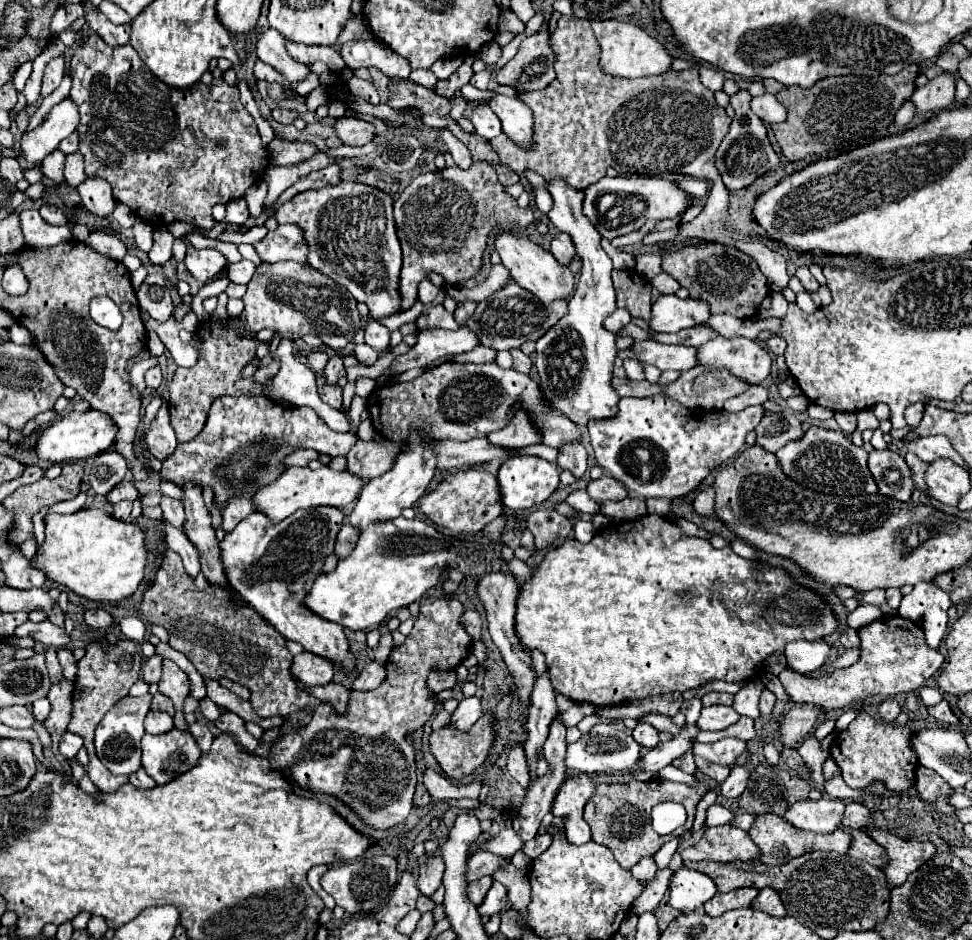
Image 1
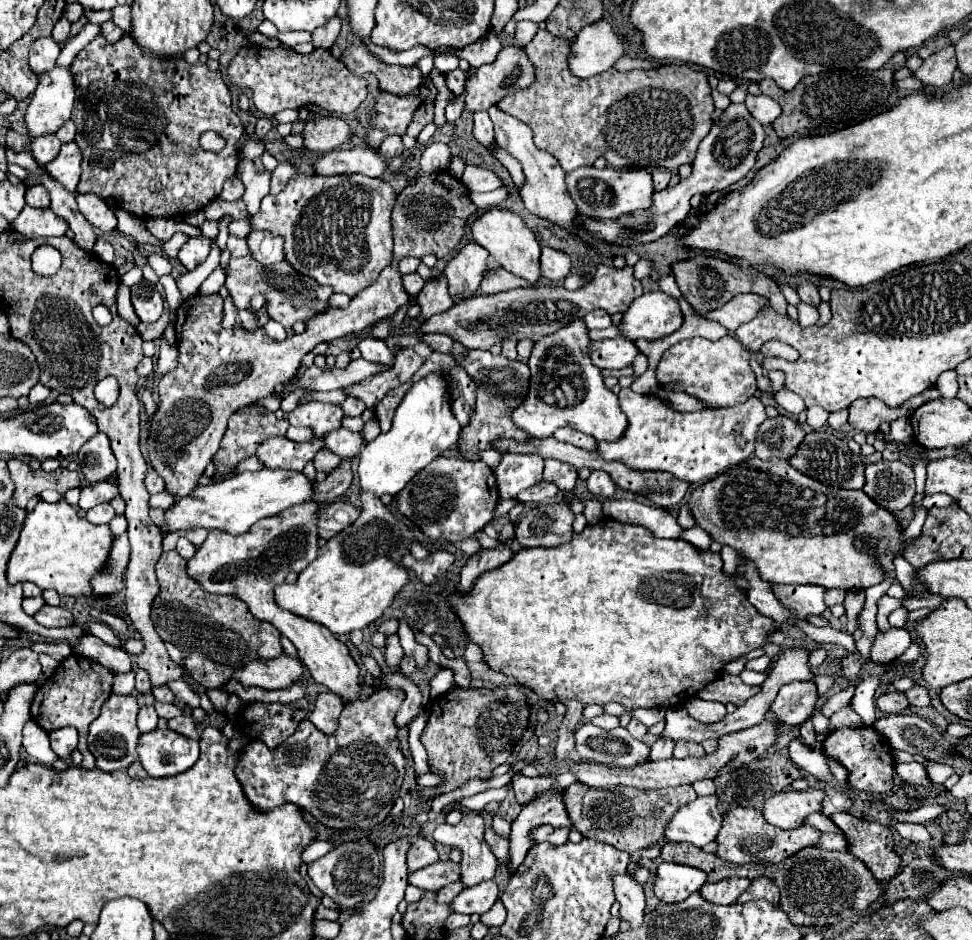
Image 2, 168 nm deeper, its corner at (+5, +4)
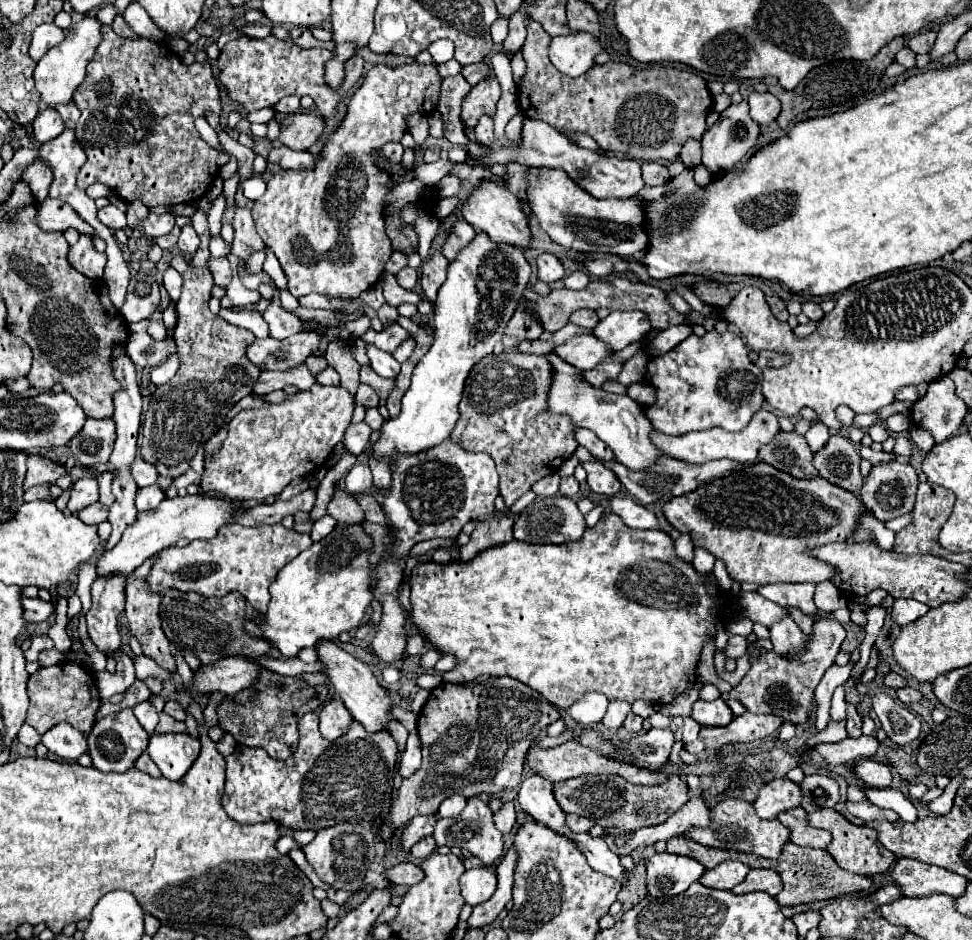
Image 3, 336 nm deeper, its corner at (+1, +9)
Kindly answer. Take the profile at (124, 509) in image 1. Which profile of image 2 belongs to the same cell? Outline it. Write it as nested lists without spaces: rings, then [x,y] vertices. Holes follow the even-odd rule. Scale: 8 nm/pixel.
[[[109,502],[99,504],[85,512],[85,518],[96,525],[109,524],[109,520],[111,520],[113,516],[115,516],[115,510],[113,510],[113,506],[111,506]]]

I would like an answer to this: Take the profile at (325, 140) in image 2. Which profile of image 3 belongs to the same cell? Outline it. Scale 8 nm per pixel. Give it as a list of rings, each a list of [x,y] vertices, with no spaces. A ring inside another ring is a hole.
[[[291,113],[279,123],[279,143],[293,151],[307,151],[323,131],[323,119],[311,113]]]

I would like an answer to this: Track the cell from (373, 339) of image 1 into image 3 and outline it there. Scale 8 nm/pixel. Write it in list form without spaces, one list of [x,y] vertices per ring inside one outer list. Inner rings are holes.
[[[369,345],[369,347],[367,347],[367,355],[369,355],[371,367],[373,367],[373,371],[375,371],[377,375],[387,377],[387,379],[395,379],[395,377],[397,377],[397,371],[399,371],[401,365],[391,357],[391,353],[381,351],[381,349]]]

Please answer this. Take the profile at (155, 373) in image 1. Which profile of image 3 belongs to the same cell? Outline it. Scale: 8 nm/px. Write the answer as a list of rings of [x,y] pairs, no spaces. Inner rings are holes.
[[[147,321],[129,325],[127,355],[137,367],[155,367],[169,355],[167,341],[155,341],[147,331]]]

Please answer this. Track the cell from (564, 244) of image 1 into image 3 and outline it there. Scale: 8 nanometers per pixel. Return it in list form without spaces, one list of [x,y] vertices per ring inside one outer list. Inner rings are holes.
[[[541,253],[537,257],[537,267],[539,267],[539,273],[537,273],[539,281],[543,281],[543,283],[555,283],[555,281],[563,279],[563,265],[551,253]]]

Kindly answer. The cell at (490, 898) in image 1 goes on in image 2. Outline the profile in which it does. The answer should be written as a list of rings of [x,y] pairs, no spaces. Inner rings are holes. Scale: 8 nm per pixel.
[[[485,880],[473,888],[463,888],[451,902],[451,910],[459,914],[485,914],[499,898],[499,888],[493,880]]]

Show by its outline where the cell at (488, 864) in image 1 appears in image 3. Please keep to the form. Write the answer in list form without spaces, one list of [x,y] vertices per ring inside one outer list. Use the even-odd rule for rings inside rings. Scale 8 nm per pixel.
[[[399,863],[385,871],[385,879],[393,885],[413,885],[421,879],[421,869],[413,863]]]

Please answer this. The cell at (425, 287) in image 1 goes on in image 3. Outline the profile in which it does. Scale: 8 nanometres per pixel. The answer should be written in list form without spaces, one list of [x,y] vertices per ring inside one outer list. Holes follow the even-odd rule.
[[[405,267],[405,269],[401,269],[401,271],[397,273],[397,283],[399,283],[403,289],[415,289],[417,281],[419,281],[419,275],[417,275],[417,271],[411,269],[411,267]]]

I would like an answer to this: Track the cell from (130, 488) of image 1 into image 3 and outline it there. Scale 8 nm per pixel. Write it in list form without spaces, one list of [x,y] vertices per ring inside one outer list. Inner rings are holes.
[[[83,477],[83,479],[79,479],[79,481],[73,483],[67,509],[69,509],[71,513],[79,513],[81,509],[89,507],[89,505],[95,503],[97,499],[99,499],[97,479],[95,479],[95,477]]]

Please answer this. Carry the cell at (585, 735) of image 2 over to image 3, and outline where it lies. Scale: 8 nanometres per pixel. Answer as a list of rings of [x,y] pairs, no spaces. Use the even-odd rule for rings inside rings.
[[[649,729],[645,735],[635,735],[625,743],[625,753],[633,755],[641,765],[657,769],[667,763],[673,745],[673,731],[671,729]]]

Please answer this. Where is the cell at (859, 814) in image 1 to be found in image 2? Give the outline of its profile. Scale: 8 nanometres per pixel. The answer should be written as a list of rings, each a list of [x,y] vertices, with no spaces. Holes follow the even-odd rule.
[[[825,788],[825,792],[827,792],[825,810],[823,810],[825,816],[831,816],[835,812],[849,812],[851,810],[853,802],[851,802],[851,798],[845,792],[839,792],[835,788]]]

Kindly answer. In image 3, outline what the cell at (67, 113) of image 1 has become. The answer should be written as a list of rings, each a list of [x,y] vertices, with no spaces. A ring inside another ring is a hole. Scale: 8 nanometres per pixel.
[[[83,17],[79,23],[73,23],[71,29],[67,31],[65,39],[49,49],[37,63],[33,79],[35,79],[35,87],[41,93],[41,99],[49,105],[55,107],[57,103],[69,103],[73,99],[73,91],[77,89],[77,85],[85,79],[85,67],[87,63],[93,59],[95,49],[101,43],[101,23],[97,21],[97,17]]]

